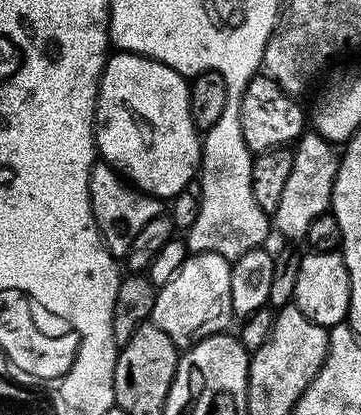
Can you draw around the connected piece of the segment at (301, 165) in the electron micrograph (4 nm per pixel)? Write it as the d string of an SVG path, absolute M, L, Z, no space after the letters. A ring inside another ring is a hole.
M316 132L302 134L292 151L291 176L283 187L283 197L279 199L279 208L275 208L271 222L276 233L278 230L285 238L301 240L304 239L307 228L311 228L312 222L330 209L333 185L341 159L338 147Z

